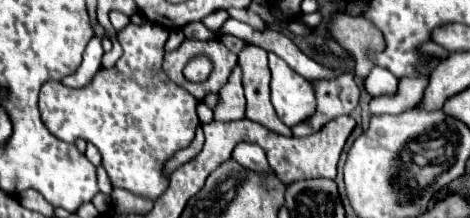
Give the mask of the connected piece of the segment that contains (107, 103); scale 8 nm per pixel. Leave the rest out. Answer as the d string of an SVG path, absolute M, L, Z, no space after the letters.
M146 21L142 25L128 23L122 31L116 33L116 41L122 45L124 55L114 67L100 69L88 89L70 89L60 81L44 83L40 89L40 113L44 125L62 141L76 141L80 137L94 143L102 155L102 167L106 169L112 187L126 189L150 201L156 201L168 187L170 179L164 175L164 163L176 151L192 143L194 131L200 125L200 119L196 115L198 99L194 99L184 87L176 85L162 69L164 45L168 41L168 35L168 27L152 21Z

